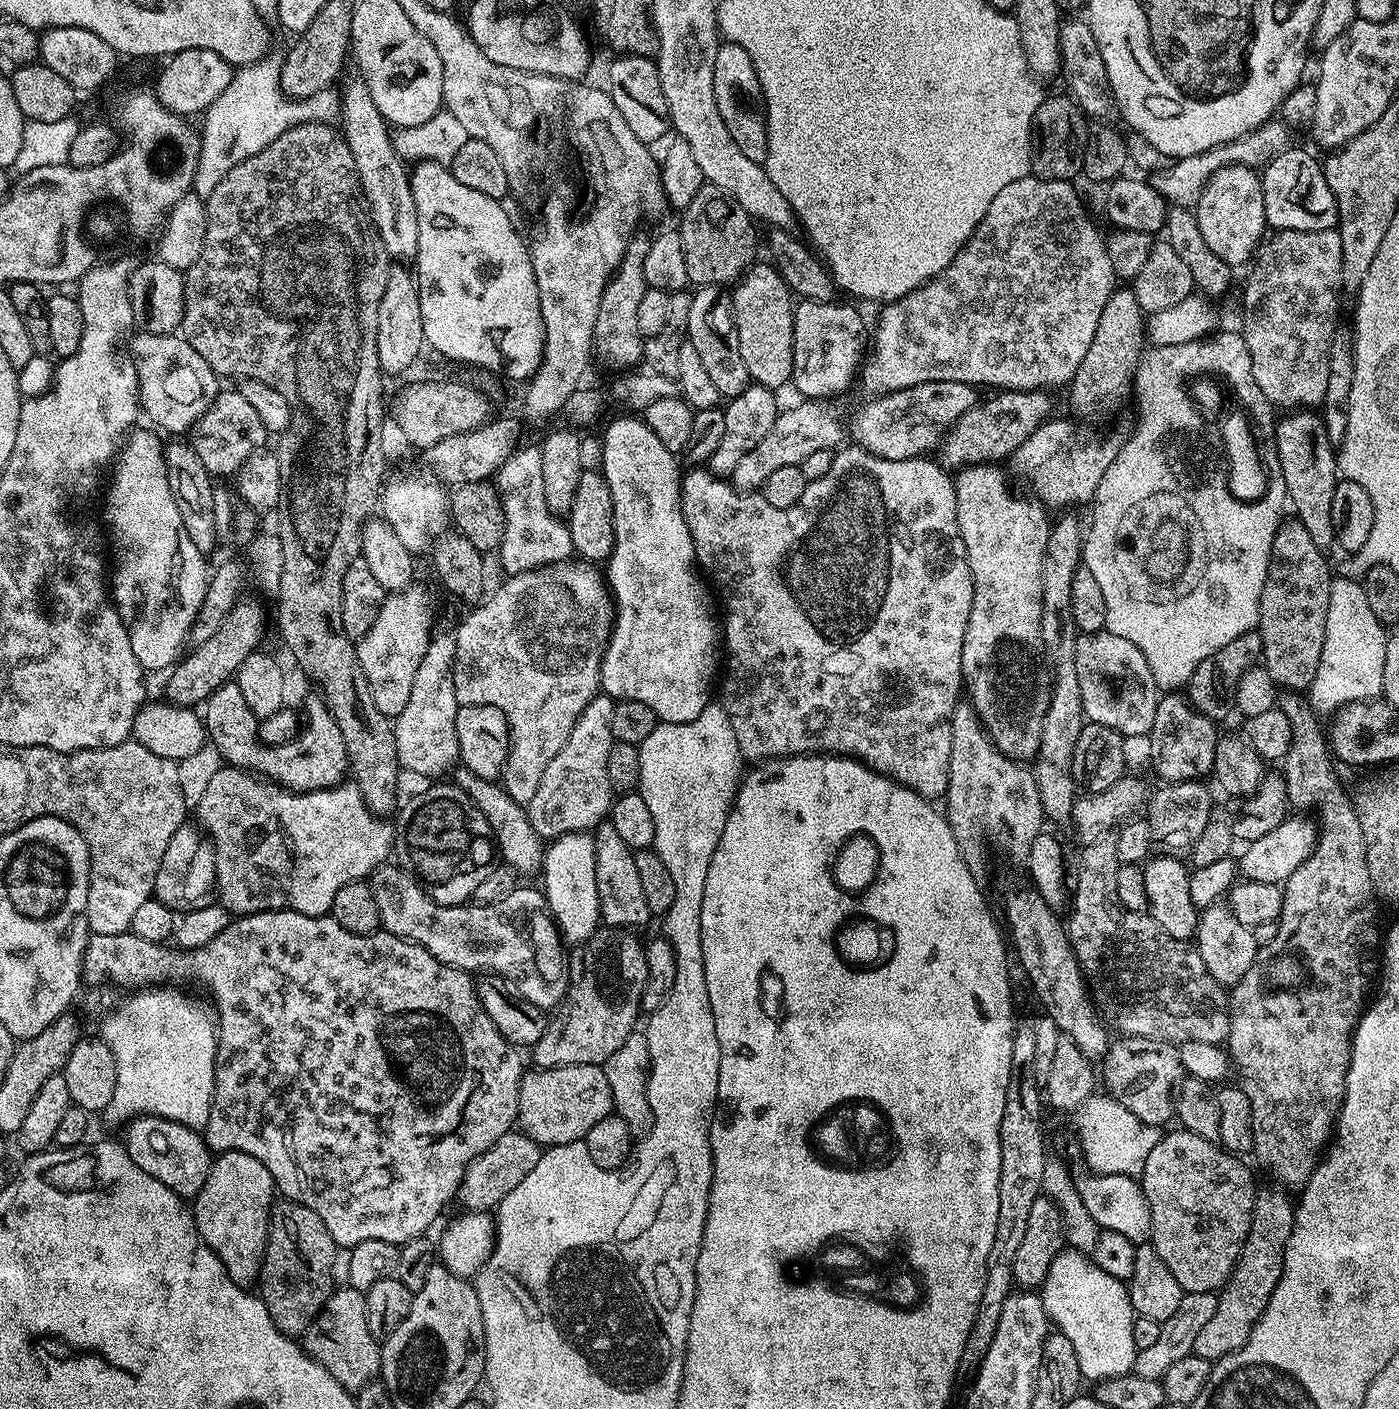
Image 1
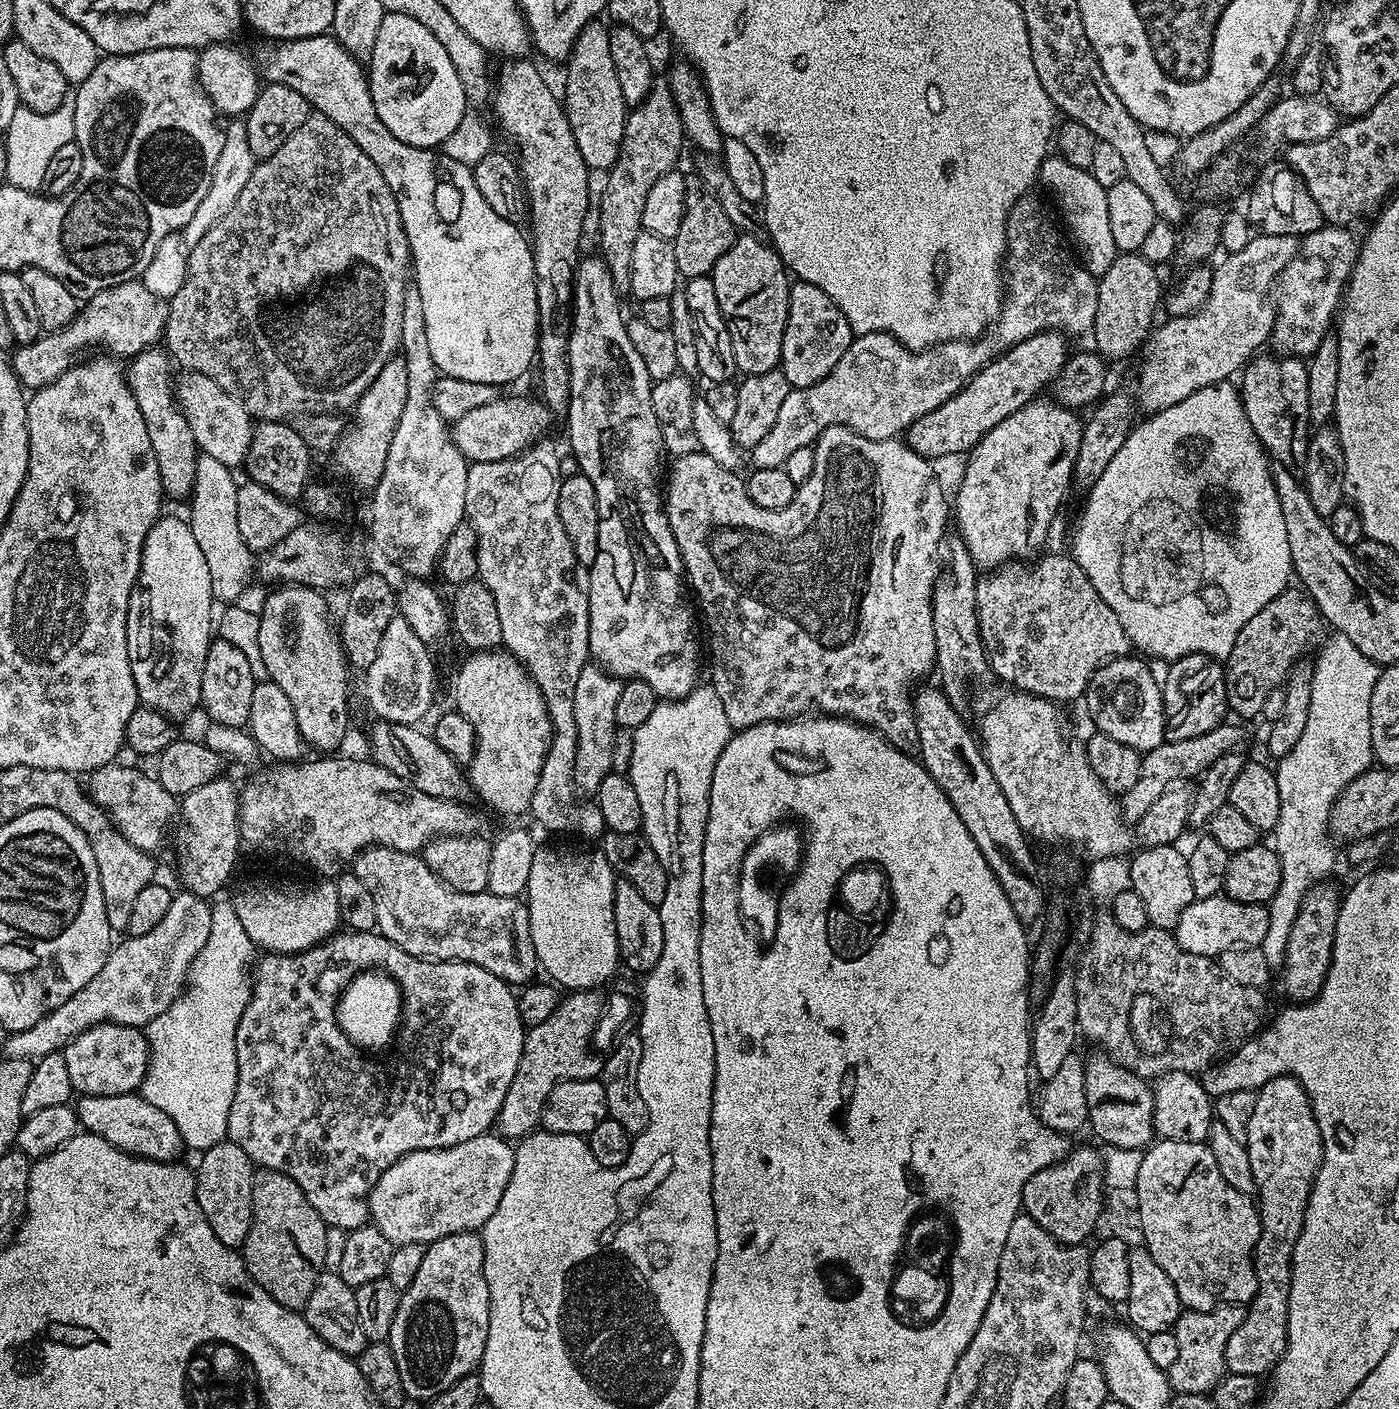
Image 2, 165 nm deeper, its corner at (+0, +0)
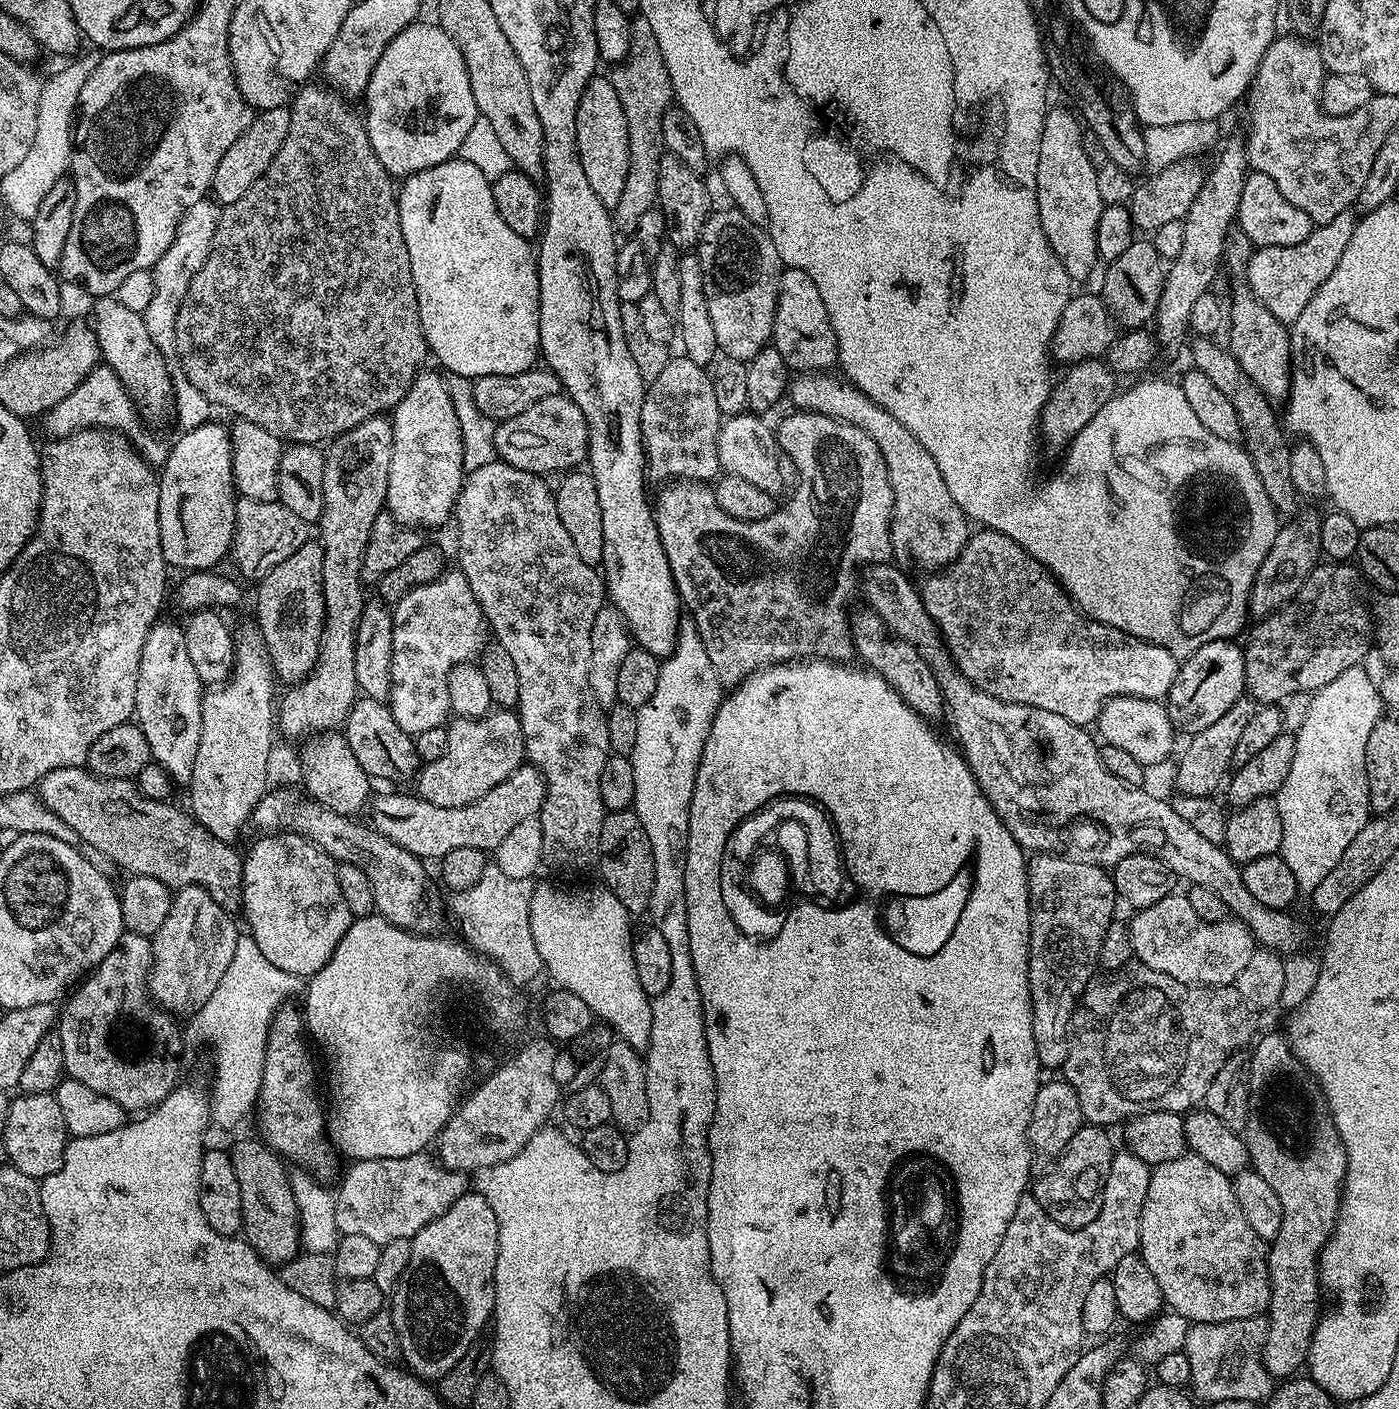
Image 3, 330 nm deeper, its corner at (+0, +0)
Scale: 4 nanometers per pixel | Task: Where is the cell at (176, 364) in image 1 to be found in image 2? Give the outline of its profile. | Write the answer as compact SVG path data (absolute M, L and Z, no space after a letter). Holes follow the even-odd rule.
M181 371L174 380L174 393L180 412L189 423L201 453L218 458L231 470L238 469L248 459L250 442L254 431L254 420L236 397L232 397L206 374Z

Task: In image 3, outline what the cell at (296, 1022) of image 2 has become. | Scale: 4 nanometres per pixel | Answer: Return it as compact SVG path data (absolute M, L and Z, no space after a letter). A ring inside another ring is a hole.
M292 1006L281 1007L268 1031L258 1101L263 1106L258 1136L277 1156L288 1162L293 1160L296 1166L317 1178L325 1178L335 1174L338 1156L326 1131L325 1109L322 1104L320 1108L316 1097L316 1068L308 1053L306 1025L301 1013L288 1007Z

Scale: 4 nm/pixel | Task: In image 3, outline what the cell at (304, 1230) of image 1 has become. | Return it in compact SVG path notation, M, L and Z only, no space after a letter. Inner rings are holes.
M240 1140L230 1148L238 1190L242 1190L243 1239L269 1266L283 1266L301 1251L300 1215L294 1202L292 1177L285 1161L263 1140Z

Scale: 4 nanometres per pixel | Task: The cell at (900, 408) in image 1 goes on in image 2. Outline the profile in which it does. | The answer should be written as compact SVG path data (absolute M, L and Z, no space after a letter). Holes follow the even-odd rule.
M1049 330L1039 332L1030 338L1026 338L1021 344L1008 348L1004 353L997 356L995 360L988 361L984 367L972 376L972 379L954 393L941 408L935 408L930 414L918 418L907 430L906 442L920 456L937 458L936 456L956 456L967 454L972 451L972 447L981 440L1002 418L1010 418L1014 410L1022 410L1022 406L1031 404L1033 400L1041 395L1044 387L1051 385L1056 377L1064 369L1070 355L1070 347L1066 341L1065 333L1060 330Z

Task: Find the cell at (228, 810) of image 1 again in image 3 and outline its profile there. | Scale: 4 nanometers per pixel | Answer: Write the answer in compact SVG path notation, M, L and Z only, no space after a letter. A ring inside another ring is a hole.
M525 762L519 768L515 768L505 780L498 782L498 786L494 786L494 790L482 794L482 798L461 808L434 806L415 794L399 796L398 793L392 792L389 796L378 796L375 797L370 808L370 813L372 812L371 827L386 838L393 840L398 846L402 846L410 854L420 857L421 860L436 862L440 857L450 854L450 850L462 850L462 846L477 848L485 854L495 850L502 842L502 838L506 838L506 834L510 834L510 830L514 830L514 826L518 826L518 822L523 822L526 818L539 813L541 805L544 804L544 775L533 764Z

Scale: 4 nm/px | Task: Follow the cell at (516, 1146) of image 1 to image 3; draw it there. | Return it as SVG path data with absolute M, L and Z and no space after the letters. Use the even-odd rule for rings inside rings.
M428 1154L419 1156L407 1156L406 1158L378 1158L377 1160L358 1160L351 1165L352 1169L344 1176L340 1189L335 1189L336 1209L334 1210L334 1222L338 1222L338 1230L341 1236L350 1234L362 1234L370 1238L370 1242L378 1245L389 1244L391 1240L411 1240L434 1218L438 1218L466 1191L465 1173L452 1172L443 1164L432 1160Z

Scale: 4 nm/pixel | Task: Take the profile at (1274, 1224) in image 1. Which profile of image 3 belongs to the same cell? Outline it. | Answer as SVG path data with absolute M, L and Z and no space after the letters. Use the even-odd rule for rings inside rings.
M1261 1035L1255 1041L1256 1049L1251 1049L1250 1055L1252 1065L1250 1066L1250 1102L1248 1103L1248 1126L1246 1129L1246 1143L1248 1145L1248 1159L1251 1167L1258 1173L1262 1174L1262 1178L1266 1178L1266 1182L1270 1182L1270 1186L1274 1186L1274 1194L1278 1194L1284 1207L1282 1214L1282 1230L1278 1230L1278 1234L1270 1241L1268 1249L1268 1273L1270 1274L1270 1302L1268 1303L1268 1334L1264 1343L1264 1368L1274 1378L1292 1378L1297 1375L1296 1372L1305 1367L1308 1359L1308 1351L1310 1350L1310 1342L1312 1335L1316 1329L1316 1321L1322 1315L1322 1307L1320 1308L1320 1296L1322 1297L1322 1289L1320 1286L1320 1252L1326 1246L1326 1242L1332 1236L1332 1232L1336 1229L1336 1219L1340 1217L1340 1196L1344 1192L1344 1179L1346 1178L1346 1166L1348 1165L1348 1155L1346 1154L1346 1146L1342 1142L1342 1138L1338 1134L1338 1130L1332 1121L1332 1113L1328 1111L1328 1103L1324 1100L1324 1092L1320 1089L1316 1082L1316 1077L1309 1072L1308 1067L1304 1065L1300 1059L1292 1053L1292 1045L1283 1035L1280 1036L1264 1036Z

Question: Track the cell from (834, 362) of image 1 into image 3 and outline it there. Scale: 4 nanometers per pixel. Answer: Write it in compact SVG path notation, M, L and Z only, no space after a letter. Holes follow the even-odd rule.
M785 267L780 275L770 344L796 374L828 370L831 364L833 367L837 363L838 342L834 338L834 326L830 326L830 314L826 314L826 302L822 302L822 294L818 294L818 286L814 286L806 270Z

